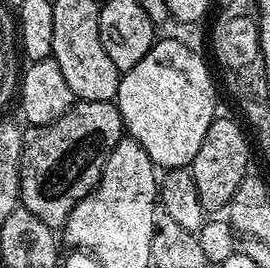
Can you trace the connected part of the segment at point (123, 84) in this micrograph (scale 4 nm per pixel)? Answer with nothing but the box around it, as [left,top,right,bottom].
[116,38,218,170]

